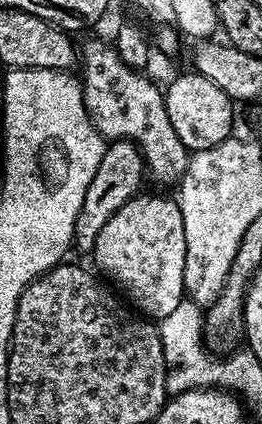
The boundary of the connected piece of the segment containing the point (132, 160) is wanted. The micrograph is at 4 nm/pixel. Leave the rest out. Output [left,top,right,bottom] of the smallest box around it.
[73,141,145,254]

